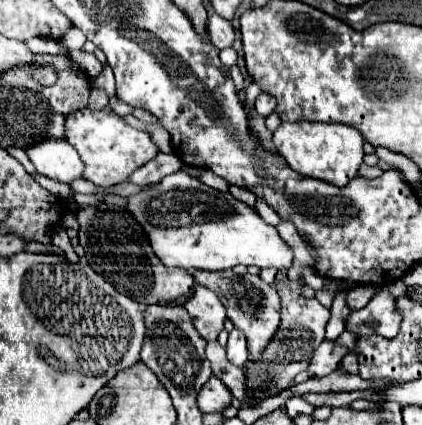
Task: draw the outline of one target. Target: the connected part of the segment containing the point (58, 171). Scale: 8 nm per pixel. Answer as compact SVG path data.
M43 139L25 149L29 161L35 165L37 173L71 183L83 173L83 163L77 157L77 151L65 139Z

